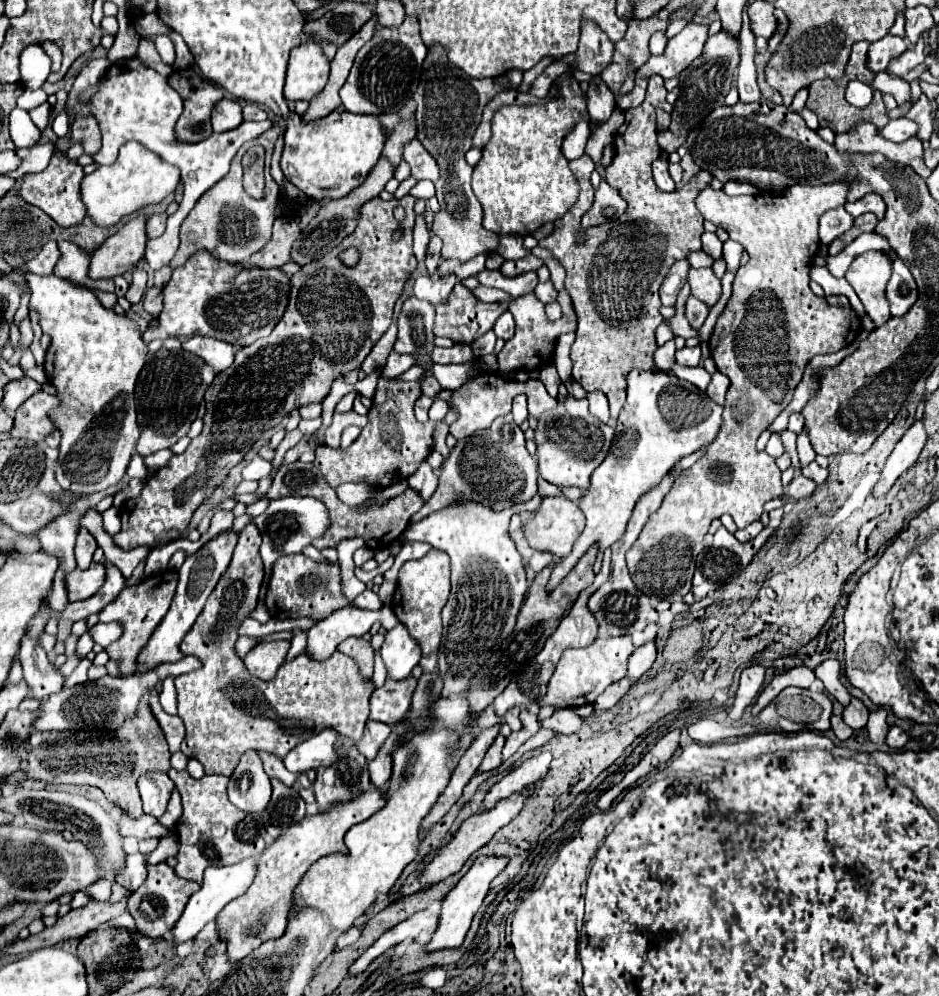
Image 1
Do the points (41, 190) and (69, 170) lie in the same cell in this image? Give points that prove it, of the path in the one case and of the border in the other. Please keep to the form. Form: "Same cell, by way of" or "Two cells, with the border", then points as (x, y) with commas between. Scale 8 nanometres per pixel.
Same cell, by way of (54, 184)

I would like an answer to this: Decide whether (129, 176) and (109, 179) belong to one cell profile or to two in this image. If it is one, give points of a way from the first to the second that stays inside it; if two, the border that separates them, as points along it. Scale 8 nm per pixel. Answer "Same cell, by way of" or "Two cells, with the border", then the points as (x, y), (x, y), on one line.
Same cell, by way of (119, 175)

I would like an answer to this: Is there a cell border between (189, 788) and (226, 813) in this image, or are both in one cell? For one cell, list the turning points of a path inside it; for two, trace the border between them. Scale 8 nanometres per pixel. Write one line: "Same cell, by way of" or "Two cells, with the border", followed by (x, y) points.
Same cell, by way of (193, 793), (215, 807)

